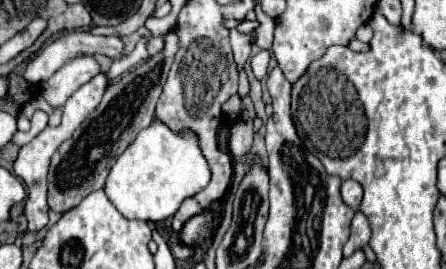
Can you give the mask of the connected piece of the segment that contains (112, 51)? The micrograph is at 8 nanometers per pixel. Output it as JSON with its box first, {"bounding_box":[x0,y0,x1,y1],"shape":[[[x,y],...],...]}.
{"bounding_box":[25,32,123,84],"shape":[[[71,32],[53,44],[45,46],[25,70],[25,80],[41,84],[49,80],[65,62],[77,56],[103,54],[109,58],[119,58],[123,54],[123,40],[119,36],[95,36],[91,32]]]}

